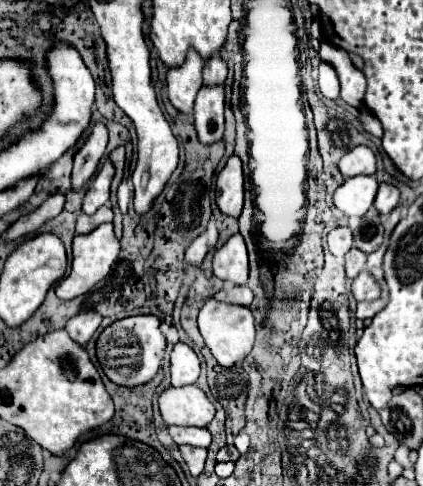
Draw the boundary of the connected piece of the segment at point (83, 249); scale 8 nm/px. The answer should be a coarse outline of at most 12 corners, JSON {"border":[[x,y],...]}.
{"border":[[113,223],[75,235],[59,299],[91,291],[119,255]]}

